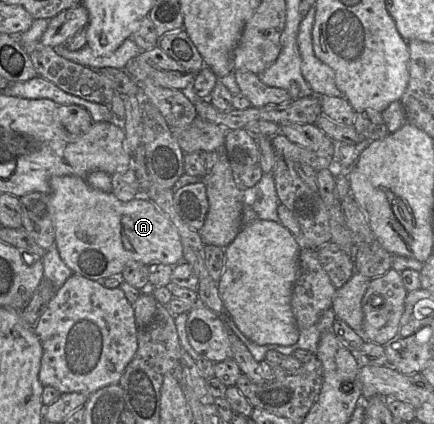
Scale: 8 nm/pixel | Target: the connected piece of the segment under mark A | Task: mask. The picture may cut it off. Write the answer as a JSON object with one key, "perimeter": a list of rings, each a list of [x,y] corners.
{"perimeter":[[[50,178],[50,200],[54,209],[55,245],[61,259],[72,270],[88,279],[103,279],[120,274],[129,262],[167,264],[183,261],[179,233],[169,217],[144,195],[121,201],[112,192],[91,187],[85,178]]]}

